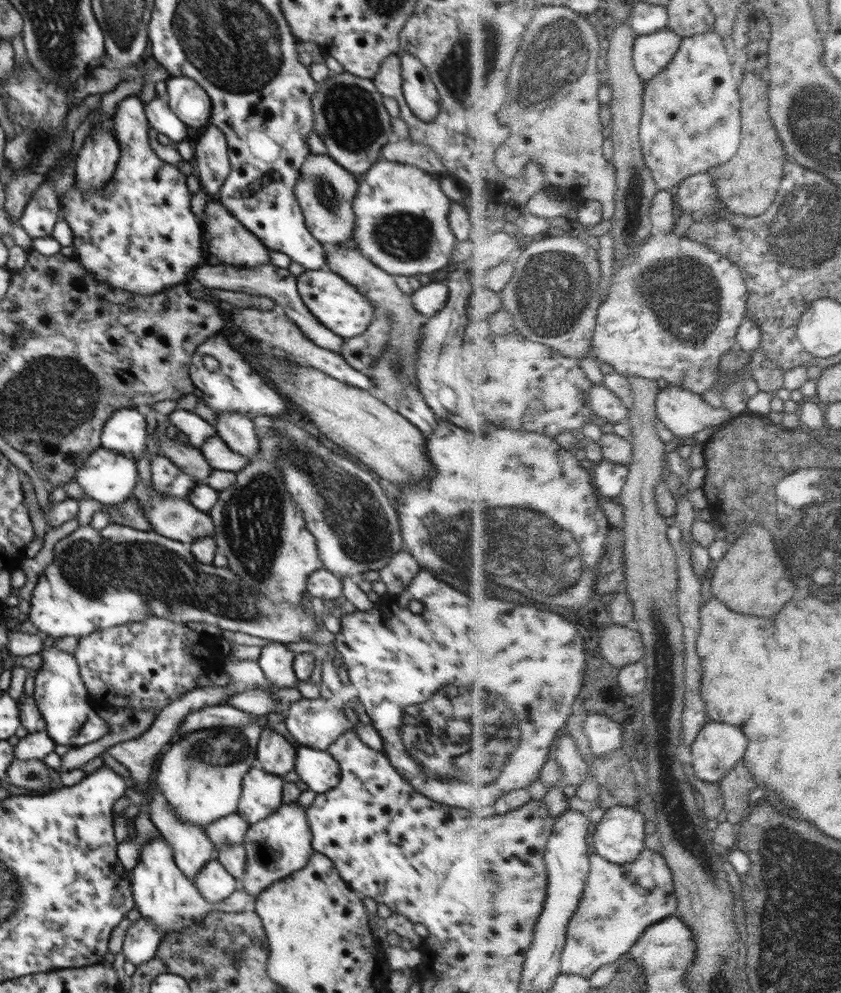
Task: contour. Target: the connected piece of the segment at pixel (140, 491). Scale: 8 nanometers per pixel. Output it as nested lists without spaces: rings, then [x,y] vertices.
[[[141,481],[134,486],[134,490],[132,490],[132,494],[130,494],[130,497],[131,496],[138,500],[139,505],[143,509],[144,516],[154,528],[154,532],[158,535],[187,545],[194,541],[206,539],[207,537],[215,540],[214,523],[209,513],[201,511],[198,507],[194,507],[187,499],[162,496],[162,494],[158,494],[158,492],[154,490],[152,484],[146,486]]]

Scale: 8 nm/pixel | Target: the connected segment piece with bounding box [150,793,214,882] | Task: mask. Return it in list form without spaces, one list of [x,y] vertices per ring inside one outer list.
[[[154,793],[150,820],[172,847],[178,869],[194,882],[206,862],[214,856],[214,844],[202,826],[184,824],[168,807],[164,796]]]

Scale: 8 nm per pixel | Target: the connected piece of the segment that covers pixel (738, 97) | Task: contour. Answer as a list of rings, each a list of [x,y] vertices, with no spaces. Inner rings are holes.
[[[718,31],[688,36],[666,71],[646,82],[641,136],[647,164],[662,190],[680,186],[688,177],[730,162],[740,150],[743,96],[735,75],[734,59],[728,54],[724,37]]]

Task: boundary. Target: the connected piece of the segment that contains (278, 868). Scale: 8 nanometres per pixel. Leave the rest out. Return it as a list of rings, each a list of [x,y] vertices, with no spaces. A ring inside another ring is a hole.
[[[298,801],[291,804],[283,803],[270,816],[248,827],[242,844],[247,854],[247,868],[244,879],[237,882],[237,888],[246,891],[257,900],[260,892],[266,887],[304,868],[310,855],[315,851],[311,846],[311,840],[312,833],[305,808]]]

